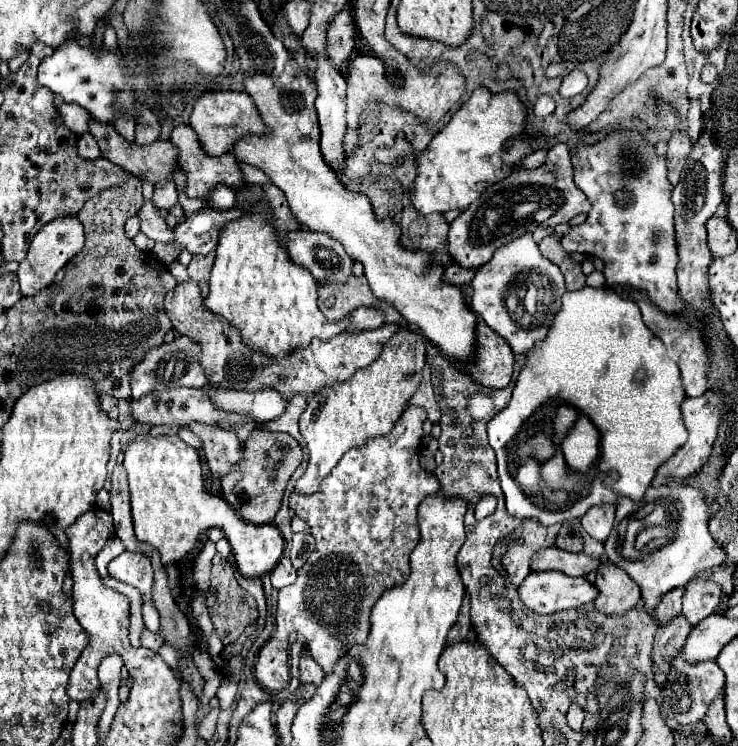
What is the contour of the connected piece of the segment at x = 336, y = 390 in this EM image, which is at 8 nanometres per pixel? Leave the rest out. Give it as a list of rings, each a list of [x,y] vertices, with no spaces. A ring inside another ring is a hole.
[[[401,326],[383,346],[379,358],[371,366],[357,370],[349,380],[321,388],[309,398],[307,408],[299,418],[299,430],[309,448],[309,468],[297,480],[297,492],[317,492],[321,480],[333,470],[333,466],[349,448],[361,446],[369,438],[391,432],[393,424],[405,410],[407,400],[421,382],[421,370],[427,354],[425,348],[427,340],[419,332]]]

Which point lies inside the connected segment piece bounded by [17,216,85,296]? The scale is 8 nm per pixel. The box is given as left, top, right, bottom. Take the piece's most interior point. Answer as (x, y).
(58, 240)

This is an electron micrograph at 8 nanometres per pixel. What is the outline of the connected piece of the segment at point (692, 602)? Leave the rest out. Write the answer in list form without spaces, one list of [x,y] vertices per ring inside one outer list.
[[[695,578],[691,584],[685,588],[683,594],[683,616],[695,626],[703,618],[711,616],[721,600],[721,586],[715,584],[713,580],[701,580]]]

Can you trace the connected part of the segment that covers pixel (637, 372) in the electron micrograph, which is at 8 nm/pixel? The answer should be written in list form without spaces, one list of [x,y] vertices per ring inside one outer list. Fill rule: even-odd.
[[[581,288],[575,292],[563,294],[563,306],[557,312],[547,338],[537,342],[535,348],[525,354],[525,366],[519,372],[519,378],[513,386],[513,398],[505,410],[493,416],[489,420],[489,444],[497,454],[497,466],[499,466],[499,480],[505,494],[505,506],[507,512],[515,518],[531,518],[541,522],[543,526],[551,524],[563,524],[573,518],[581,518],[589,508],[599,504],[613,504],[621,498],[631,498],[635,502],[643,500],[645,490],[651,486],[657,470],[661,464],[665,464],[685,442],[687,442],[687,428],[681,418],[681,404],[685,400],[685,392],[679,378],[677,364],[667,356],[665,346],[655,334],[643,324],[641,312],[635,302],[619,298],[613,290],[607,288]],[[547,400],[561,400],[575,410],[583,412],[591,418],[591,422],[601,432],[601,458],[597,466],[597,476],[591,484],[589,496],[577,500],[573,506],[565,510],[547,510],[535,506],[527,494],[517,486],[513,476],[507,470],[507,446],[517,434],[517,430],[523,426],[523,422]]]

